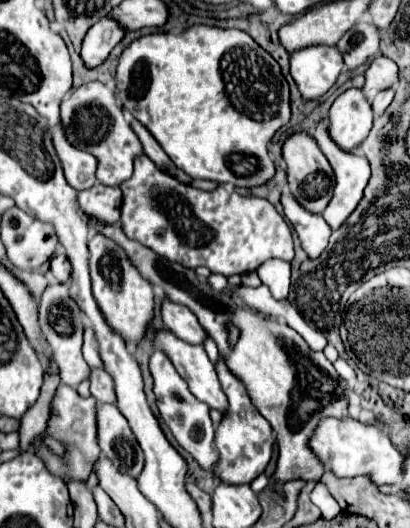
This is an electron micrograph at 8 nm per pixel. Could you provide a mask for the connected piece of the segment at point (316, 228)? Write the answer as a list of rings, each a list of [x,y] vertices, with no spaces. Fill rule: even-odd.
[[[282,194],[280,198],[282,208],[286,218],[292,222],[304,252],[310,258],[320,256],[320,252],[326,248],[328,238],[332,234],[332,228],[326,224],[326,220],[322,220],[322,214],[312,214],[306,212],[306,208],[302,208],[298,204],[298,200],[294,200],[292,194]]]

